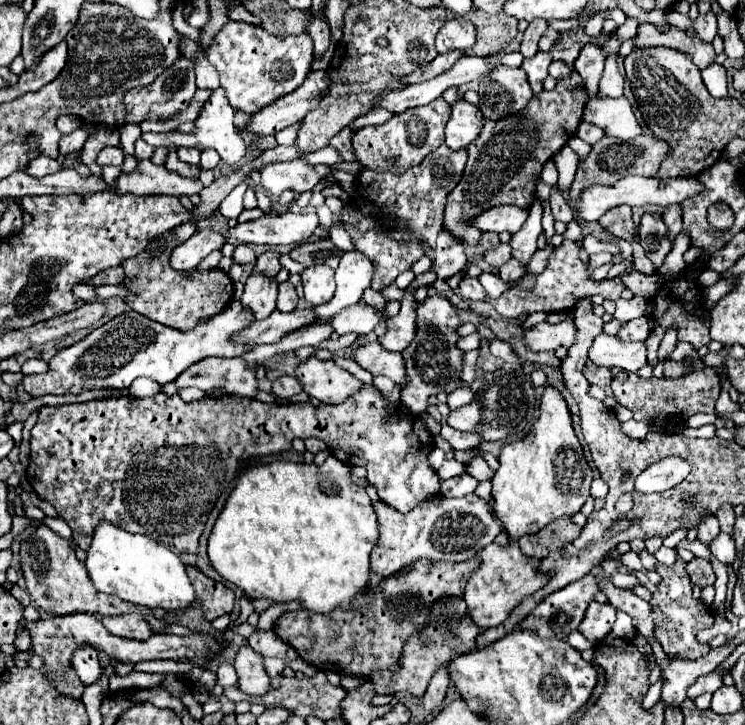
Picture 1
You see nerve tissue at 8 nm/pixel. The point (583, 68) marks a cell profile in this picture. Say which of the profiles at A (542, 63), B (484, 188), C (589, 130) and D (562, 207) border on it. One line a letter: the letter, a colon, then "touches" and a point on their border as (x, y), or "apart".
A: apart
B: touches (582, 81)
C: apart
D: apart

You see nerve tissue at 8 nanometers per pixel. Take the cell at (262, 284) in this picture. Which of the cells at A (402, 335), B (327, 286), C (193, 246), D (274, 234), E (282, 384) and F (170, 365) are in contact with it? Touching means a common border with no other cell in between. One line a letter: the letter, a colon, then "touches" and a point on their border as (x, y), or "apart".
A: apart
B: apart
C: apart
D: apart
E: apart
F: touches (247, 308)

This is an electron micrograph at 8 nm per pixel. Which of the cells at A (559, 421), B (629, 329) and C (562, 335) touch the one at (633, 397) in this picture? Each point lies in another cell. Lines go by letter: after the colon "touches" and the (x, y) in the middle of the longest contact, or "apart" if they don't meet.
A: apart
B: apart
C: apart

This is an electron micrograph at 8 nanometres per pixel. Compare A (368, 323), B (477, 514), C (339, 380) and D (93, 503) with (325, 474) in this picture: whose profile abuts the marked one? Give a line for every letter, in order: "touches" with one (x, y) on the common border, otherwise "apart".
A: apart
B: touches (377, 537)
C: apart
D: touches (340, 460)

